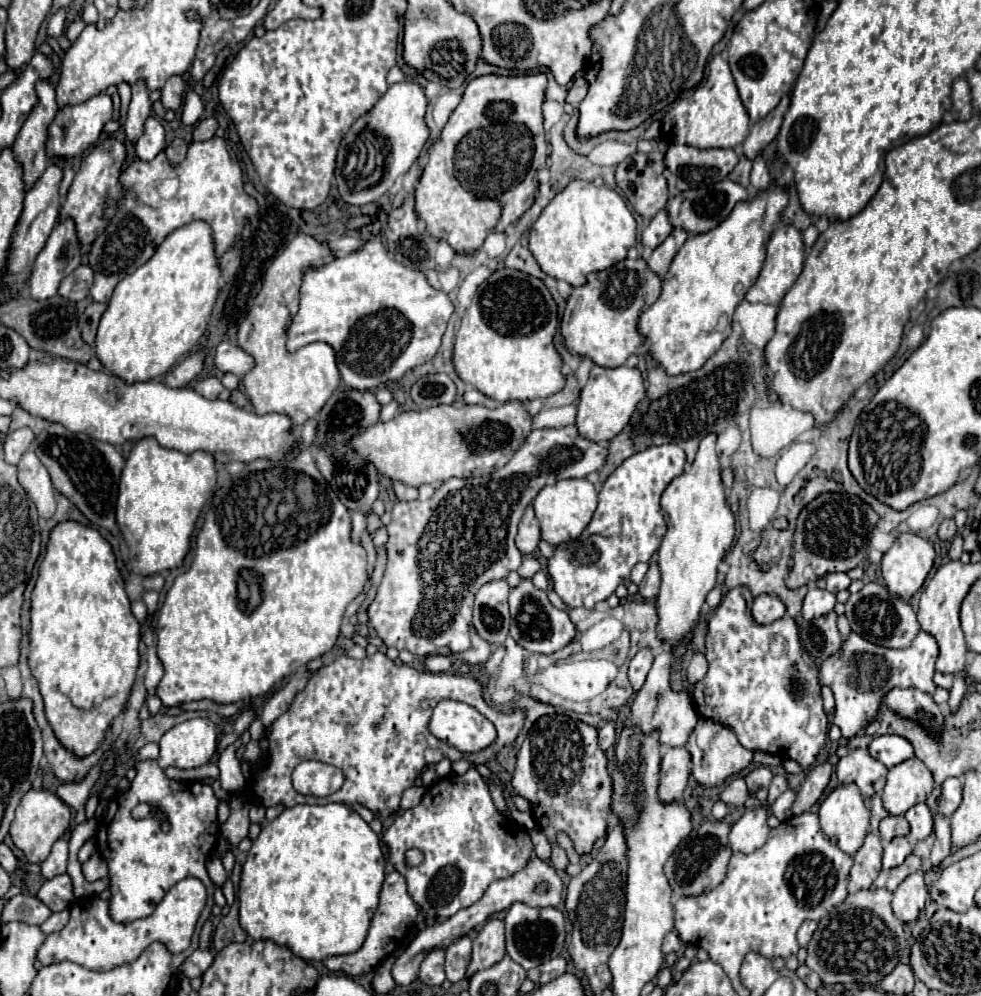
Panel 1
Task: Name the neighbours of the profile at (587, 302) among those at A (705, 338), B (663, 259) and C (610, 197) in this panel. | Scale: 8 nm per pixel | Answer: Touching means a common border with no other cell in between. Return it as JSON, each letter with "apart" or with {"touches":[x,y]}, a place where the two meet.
{"A":{"touches":[642,313]},"B":{"touches":[651,270]},"C":{"touches":[598,271]}}

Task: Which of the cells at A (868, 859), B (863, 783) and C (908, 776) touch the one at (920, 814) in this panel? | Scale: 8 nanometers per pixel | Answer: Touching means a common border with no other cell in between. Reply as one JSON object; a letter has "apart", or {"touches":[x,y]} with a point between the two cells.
{"A":"apart","B":"apart","C":{"touches":[913,805]}}

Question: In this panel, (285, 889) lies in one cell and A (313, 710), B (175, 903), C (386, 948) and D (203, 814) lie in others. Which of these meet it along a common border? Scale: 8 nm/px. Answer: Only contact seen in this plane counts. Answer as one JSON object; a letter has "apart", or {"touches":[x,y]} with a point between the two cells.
{"A":{"touches":[320,804]},"B":"apart","C":{"touches":[369,924]},"D":"apart"}

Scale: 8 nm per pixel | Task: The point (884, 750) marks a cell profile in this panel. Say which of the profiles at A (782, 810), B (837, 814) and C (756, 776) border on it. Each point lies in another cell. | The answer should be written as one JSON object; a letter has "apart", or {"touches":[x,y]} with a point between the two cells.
{"A":"apart","B":"apart","C":"apart"}

